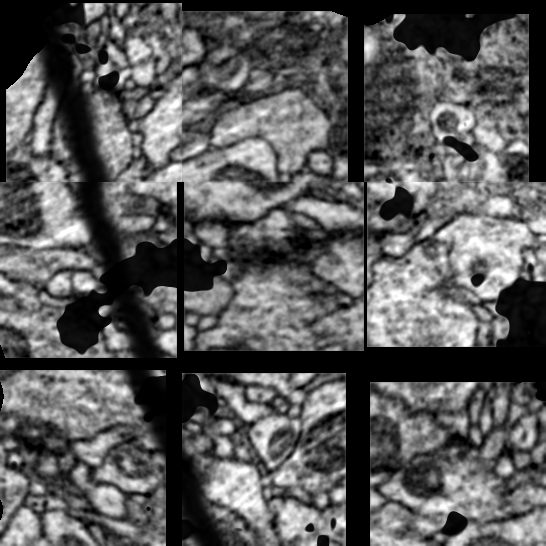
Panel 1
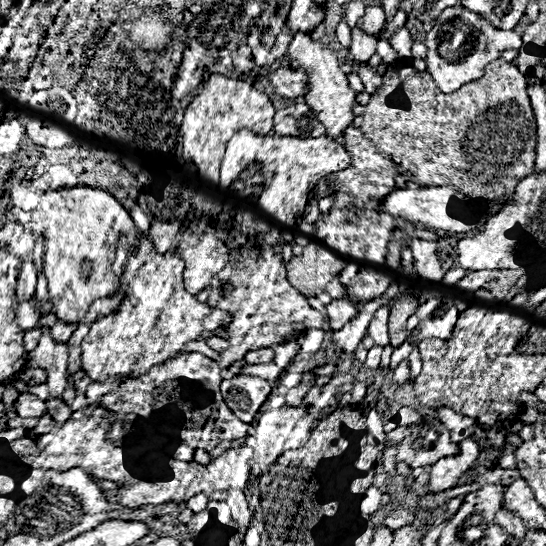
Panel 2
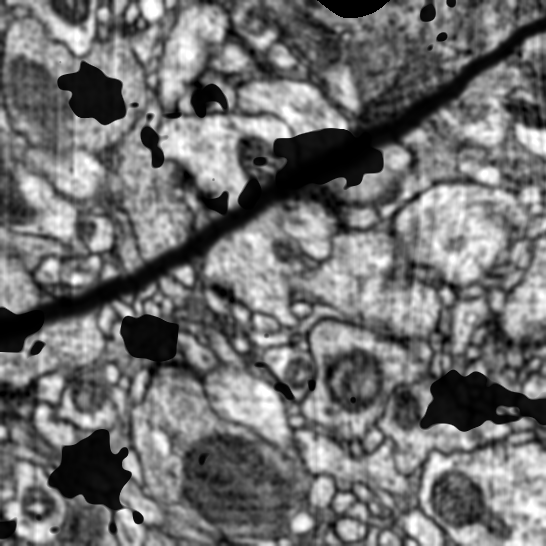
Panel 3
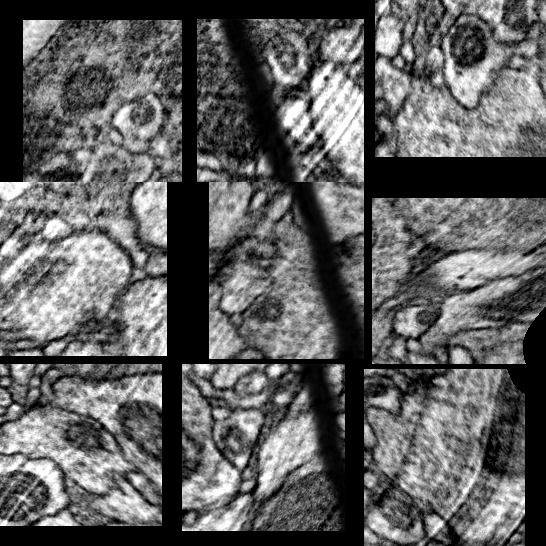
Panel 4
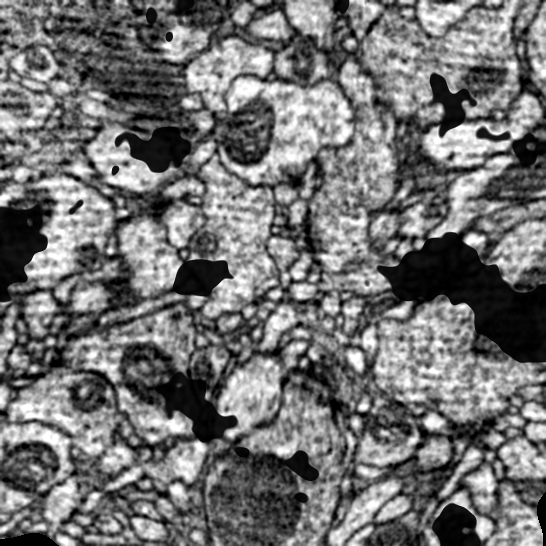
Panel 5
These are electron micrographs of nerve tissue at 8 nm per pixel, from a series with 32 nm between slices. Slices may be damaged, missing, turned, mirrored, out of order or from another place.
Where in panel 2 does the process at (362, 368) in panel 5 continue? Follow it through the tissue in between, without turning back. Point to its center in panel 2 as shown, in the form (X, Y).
(402, 374)

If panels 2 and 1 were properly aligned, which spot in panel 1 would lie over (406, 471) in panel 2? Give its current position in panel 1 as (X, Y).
(153, 498)

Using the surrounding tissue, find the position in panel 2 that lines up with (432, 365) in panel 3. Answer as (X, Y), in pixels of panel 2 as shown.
(84, 399)

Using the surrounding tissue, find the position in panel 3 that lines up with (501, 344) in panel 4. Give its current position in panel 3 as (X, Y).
(9, 247)

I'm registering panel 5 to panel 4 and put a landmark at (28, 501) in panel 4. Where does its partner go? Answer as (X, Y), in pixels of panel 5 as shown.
(40, 472)

